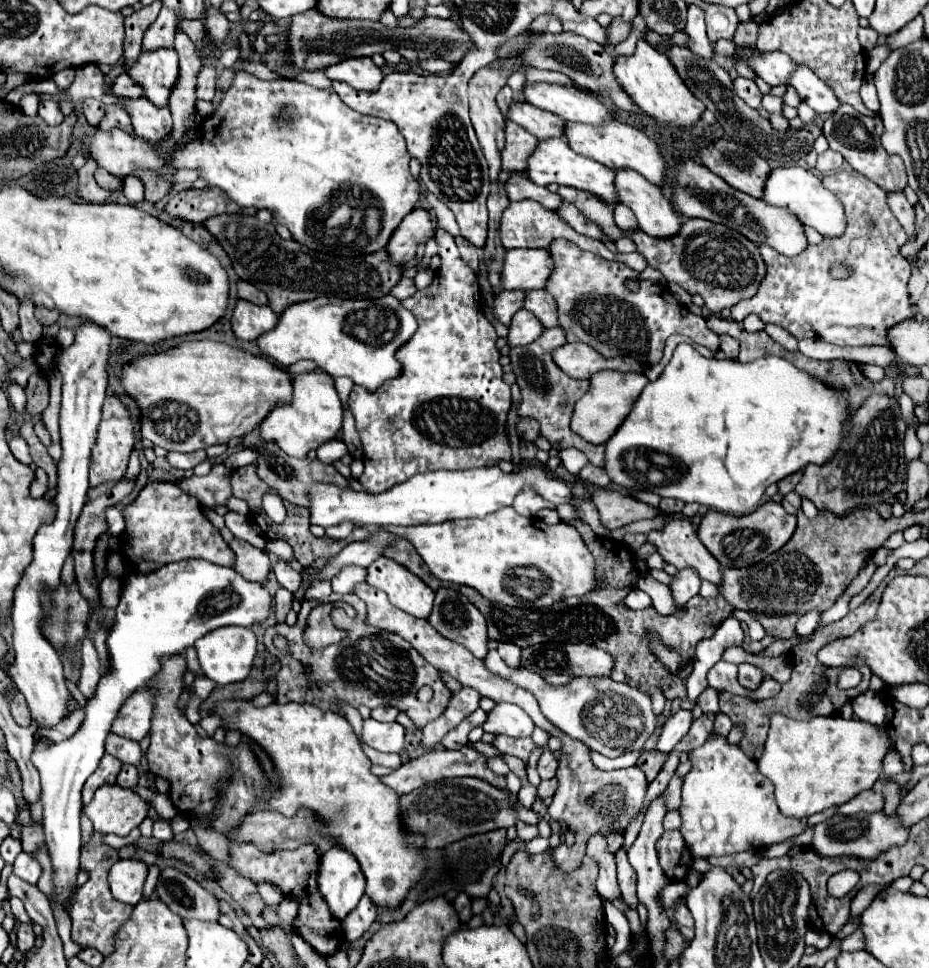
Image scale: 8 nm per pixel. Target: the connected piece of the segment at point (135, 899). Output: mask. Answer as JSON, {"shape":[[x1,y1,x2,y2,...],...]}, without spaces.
{"shape":[[121,859,109,871,109,887,117,901,137,905,143,897,147,865,137,859]]}

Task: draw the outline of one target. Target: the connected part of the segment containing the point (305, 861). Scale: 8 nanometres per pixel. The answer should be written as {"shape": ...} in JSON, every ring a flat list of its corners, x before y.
{"shape":[[229,845,231,861,229,865,243,877,251,879,253,883,273,883,277,885,285,895,299,901,299,915,293,921,295,933,303,937,315,951,339,951,341,943,345,941,341,923,329,913,329,907,325,905,319,889,317,889,317,869,319,869,319,857,313,845,305,845,301,849,295,849,293,853,257,853,257,849,251,849,251,845]]}

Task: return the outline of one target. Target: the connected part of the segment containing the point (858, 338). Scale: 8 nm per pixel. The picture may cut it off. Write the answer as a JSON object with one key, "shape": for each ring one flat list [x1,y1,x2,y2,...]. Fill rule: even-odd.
{"shape":[[837,171,833,175,823,177,823,185,837,195,837,199,845,205,845,215,849,219,849,227,845,231,845,237,839,239,823,239,821,245,809,245,805,253,797,257,781,257,779,253,773,253,769,245,759,245,761,257,767,265,767,273,761,281,761,287,755,297,743,299,737,305,731,307,733,321,741,323,747,315,755,313,763,323,773,323,783,329,787,329,793,337,805,339,805,337,821,337,823,341,829,341,833,345,889,345,887,331,907,319,913,319,911,311,911,299,907,291,907,281,911,275,911,265,901,255,901,247,907,243,907,235,895,215,891,213,887,205,887,193,869,181,865,175,857,171],[831,263,847,263,851,267,849,279,833,279,829,275]]}

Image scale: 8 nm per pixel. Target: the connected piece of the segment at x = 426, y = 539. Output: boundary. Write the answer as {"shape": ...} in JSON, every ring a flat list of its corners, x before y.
{"shape":[[513,507,483,519,445,521,441,525,393,527,369,525,371,533,387,531,413,543,429,571,441,579,477,589,485,599,509,607,549,607,565,597,585,595,597,587,593,555,577,529,567,523,547,525,537,517,523,517]]}

